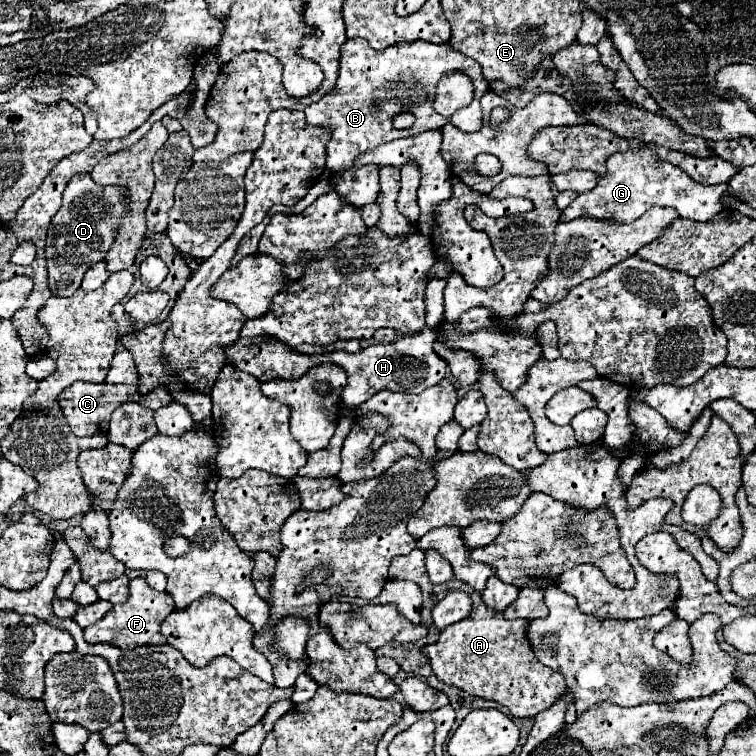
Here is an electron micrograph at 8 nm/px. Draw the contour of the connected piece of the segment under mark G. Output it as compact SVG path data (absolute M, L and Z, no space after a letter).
M630 147L626 153L614 153L608 161L608 173L598 181L598 185L578 195L560 215L560 221L572 221L586 213L594 213L596 219L628 223L642 217L652 205L674 207L680 217L692 217L692 221L710 221L716 213L726 209L724 195L730 193L728 185L700 185L692 181L684 171L670 165L668 161L660 161L660 157L652 149Z

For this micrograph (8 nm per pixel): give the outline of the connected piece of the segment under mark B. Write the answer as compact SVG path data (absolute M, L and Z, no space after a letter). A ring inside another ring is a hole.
M348 39L340 47L340 71L336 85L318 103L304 109L310 125L324 125L332 131L332 139L326 145L326 167L332 173L340 173L350 169L352 161L360 153L372 151L386 141L442 129L446 121L432 109L432 97L436 95L438 81L454 71L462 71L472 79L474 103L456 111L450 121L462 131L478 131L482 127L480 97L490 89L490 85L474 59L454 51L450 45L414 41L374 51L364 39ZM404 111L410 111L416 117L414 125L410 129L394 129L392 119Z

